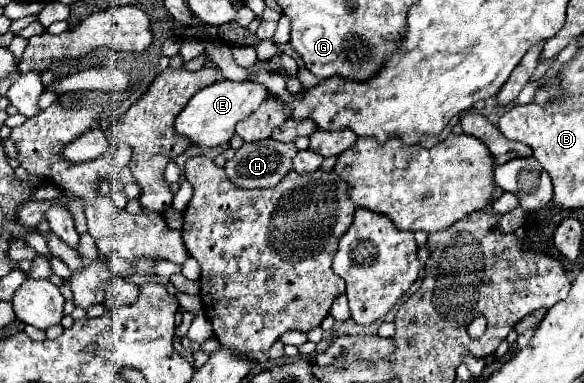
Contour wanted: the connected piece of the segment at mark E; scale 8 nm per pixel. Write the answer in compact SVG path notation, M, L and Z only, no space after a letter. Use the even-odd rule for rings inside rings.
M214 82L190 98L186 108L174 120L174 130L176 134L186 136L194 146L200 148L216 148L228 144L228 140L234 136L236 122L250 116L266 100L266 96L268 88L258 82Z

